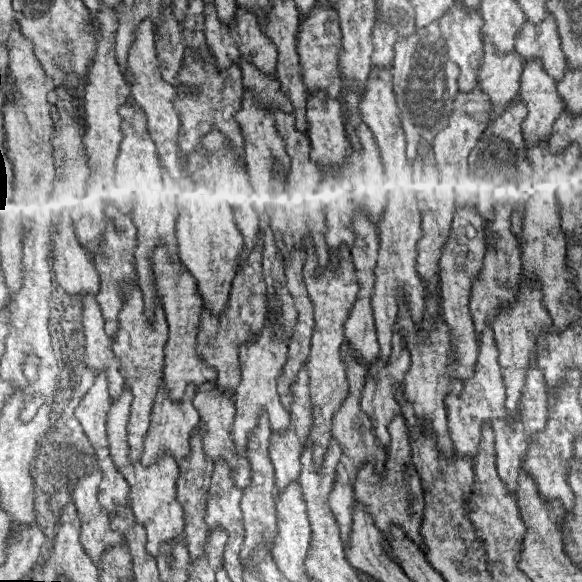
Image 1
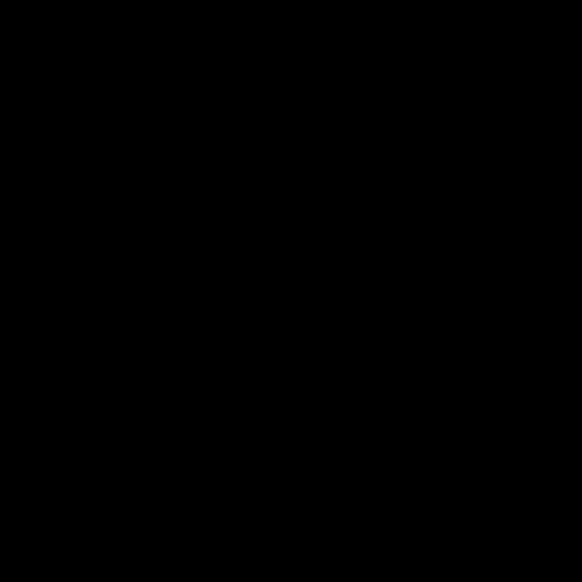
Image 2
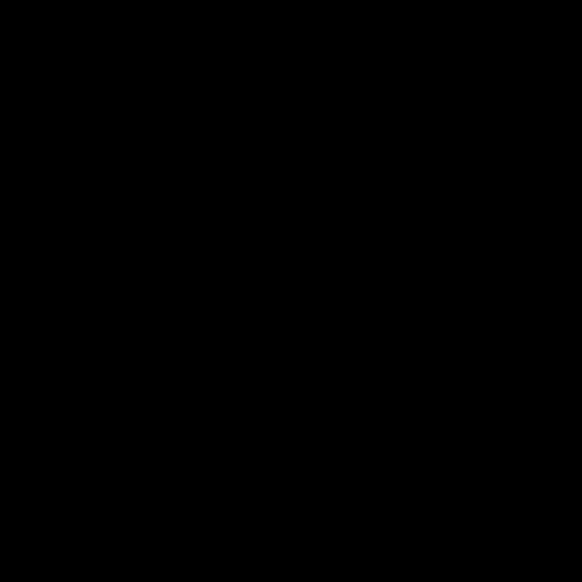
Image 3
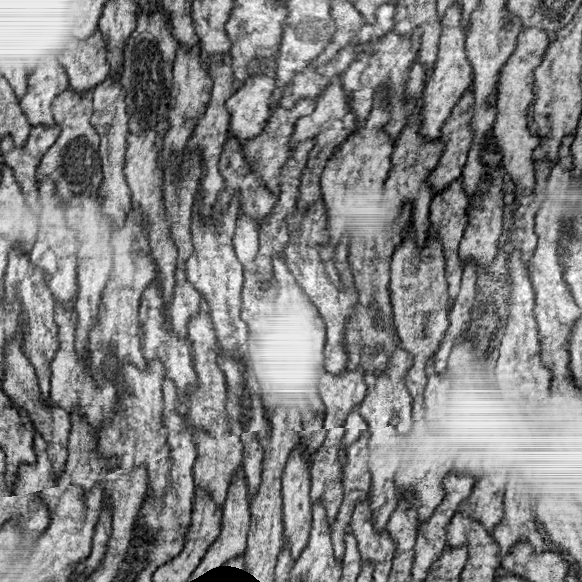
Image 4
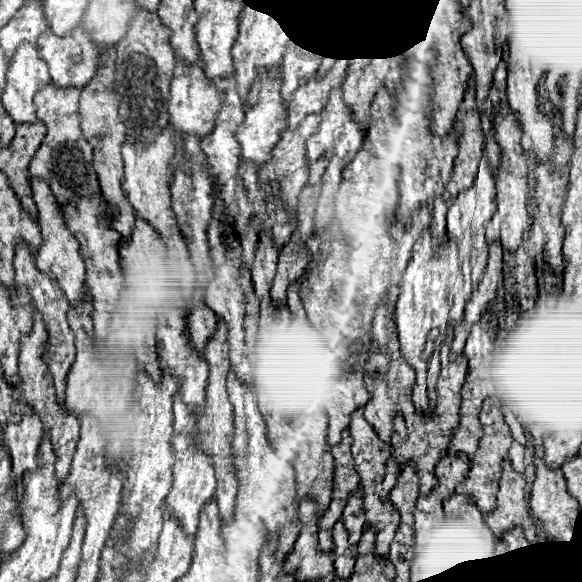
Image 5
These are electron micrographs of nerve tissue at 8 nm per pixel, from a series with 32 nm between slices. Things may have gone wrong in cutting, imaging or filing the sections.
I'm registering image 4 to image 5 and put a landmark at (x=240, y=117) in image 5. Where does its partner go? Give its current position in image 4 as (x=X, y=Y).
(x=233, y=89)

